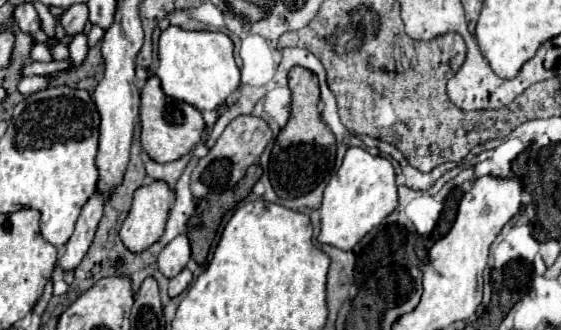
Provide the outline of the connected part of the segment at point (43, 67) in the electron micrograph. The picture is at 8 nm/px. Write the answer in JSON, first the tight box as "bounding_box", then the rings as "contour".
{"bounding_box":[23,60,69,76],"contour":[[[61,60],[61,62],[33,62],[31,66],[25,66],[23,68],[23,74],[25,76],[31,76],[31,74],[53,74],[53,72],[61,72],[69,68],[69,60]]]}

